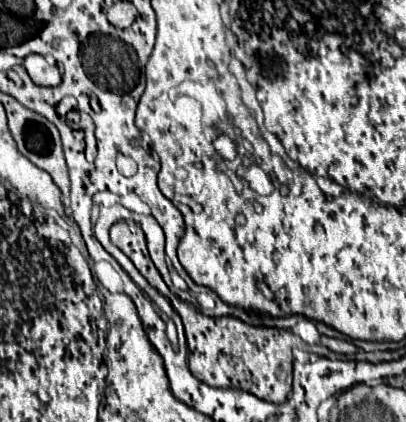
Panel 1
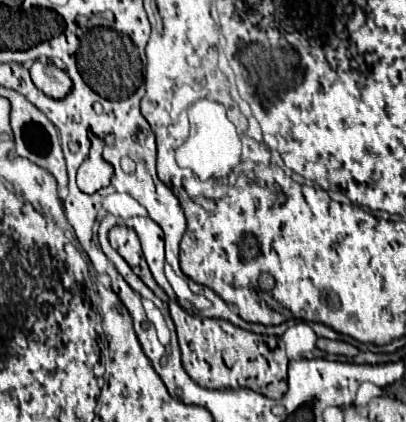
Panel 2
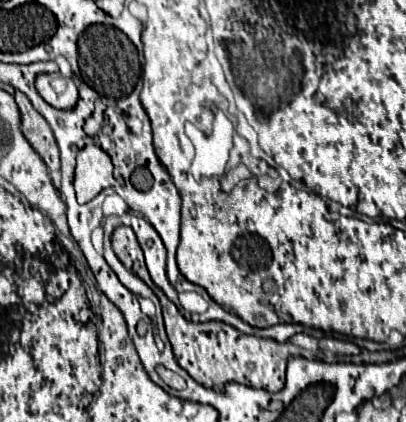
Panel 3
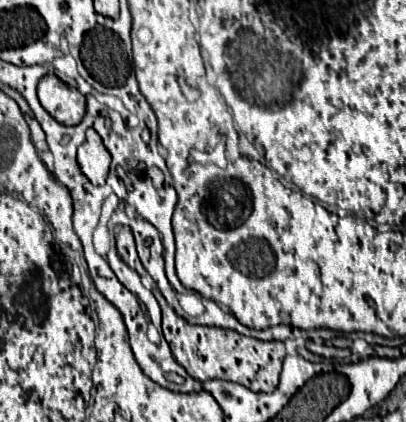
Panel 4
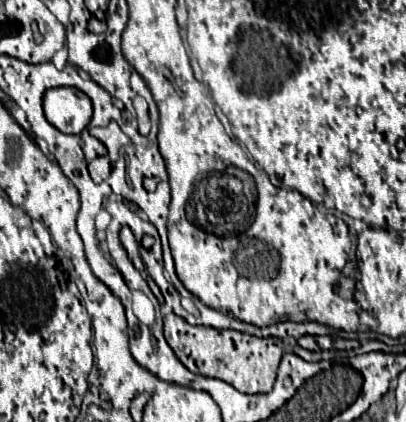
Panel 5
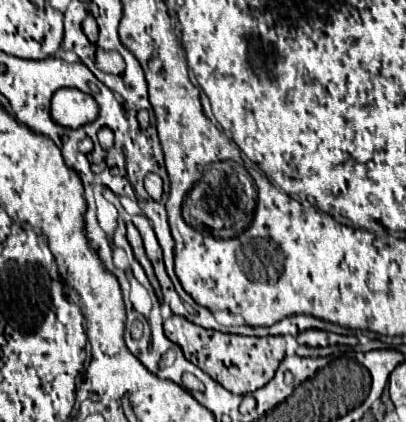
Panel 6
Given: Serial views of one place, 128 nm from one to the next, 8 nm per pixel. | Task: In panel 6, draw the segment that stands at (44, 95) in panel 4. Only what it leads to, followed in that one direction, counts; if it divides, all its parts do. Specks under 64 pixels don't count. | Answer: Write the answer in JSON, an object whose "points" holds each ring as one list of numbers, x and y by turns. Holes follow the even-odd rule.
{"points":[[60,88,52,96,52,120,64,128,80,128,98,116,98,104,90,94,78,88]]}

